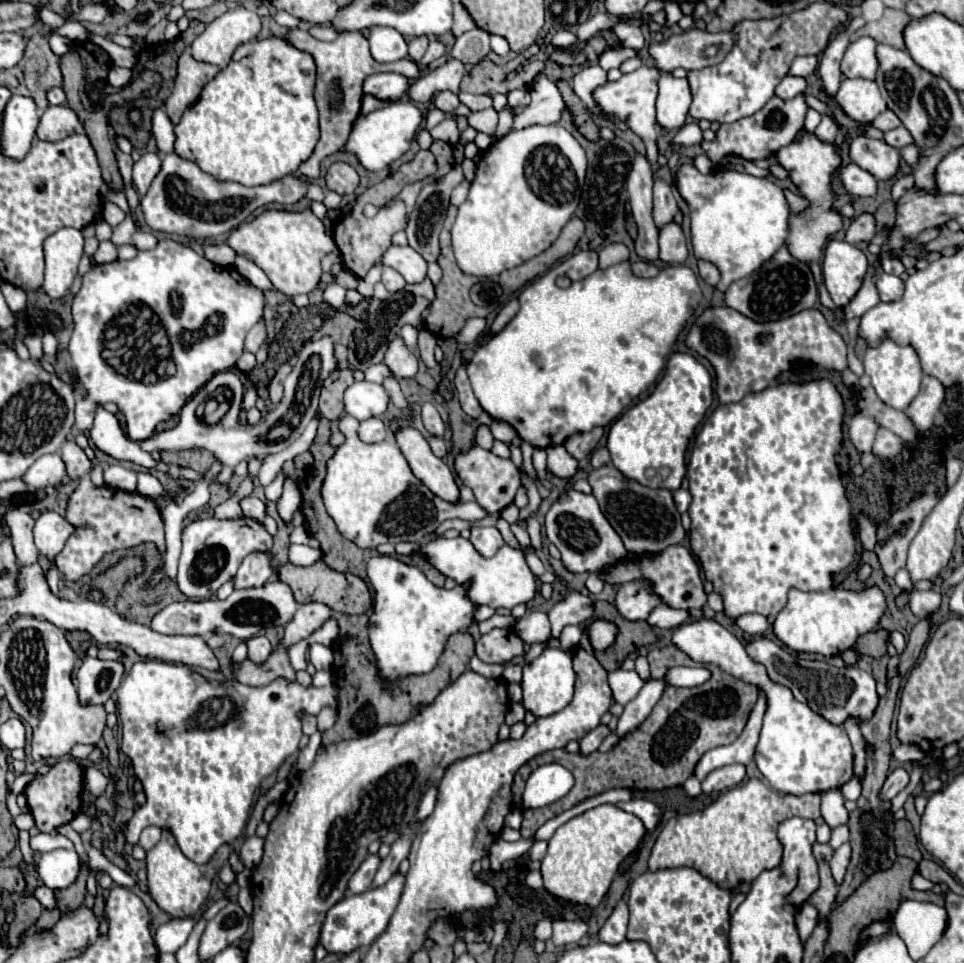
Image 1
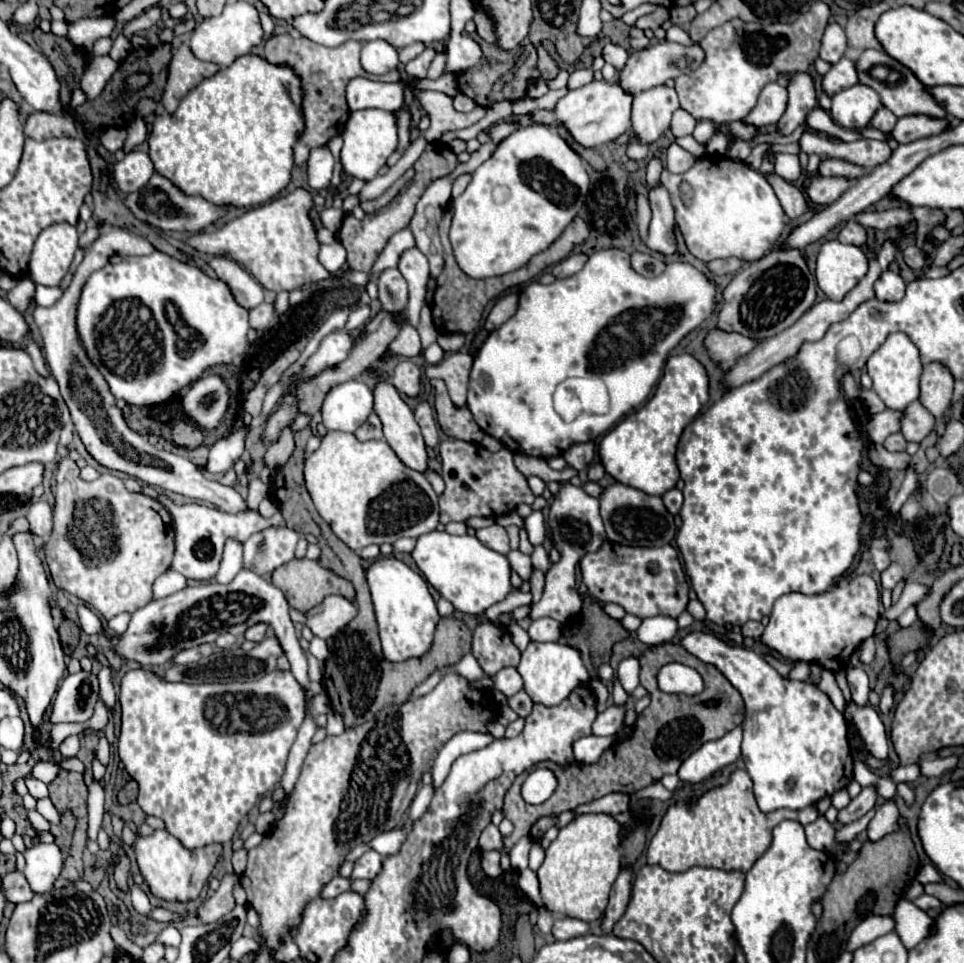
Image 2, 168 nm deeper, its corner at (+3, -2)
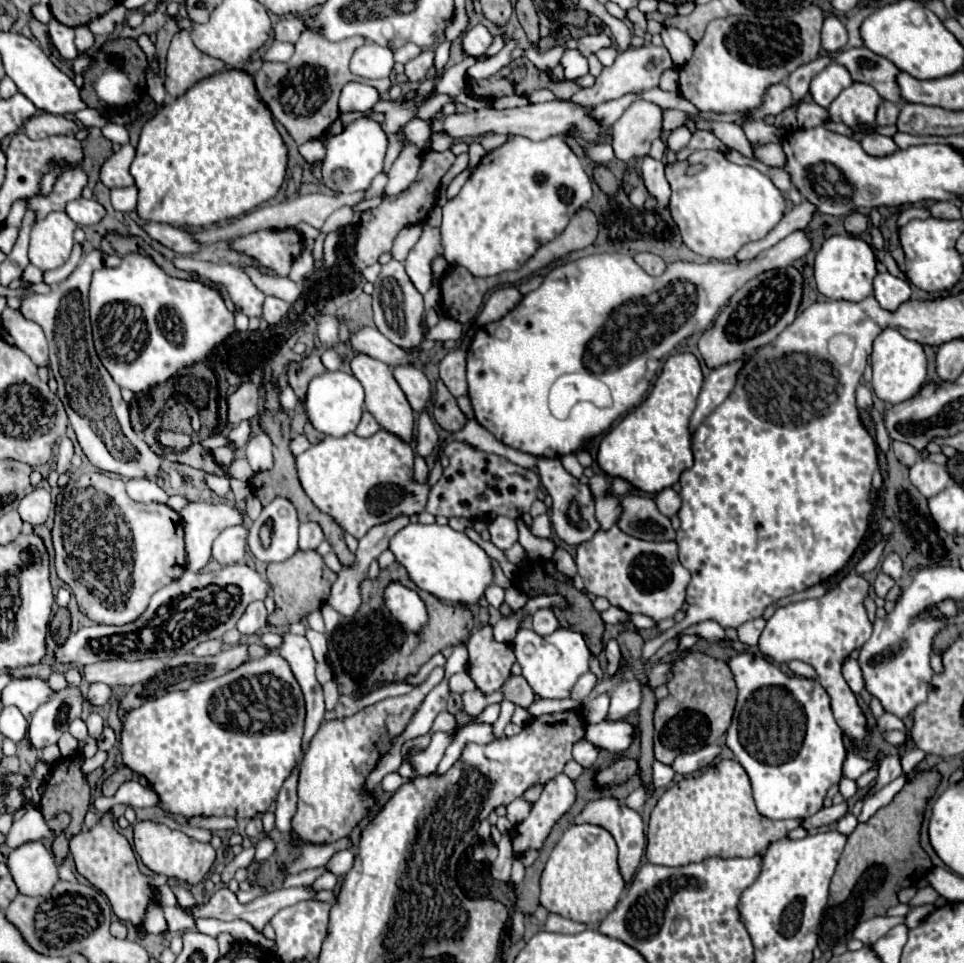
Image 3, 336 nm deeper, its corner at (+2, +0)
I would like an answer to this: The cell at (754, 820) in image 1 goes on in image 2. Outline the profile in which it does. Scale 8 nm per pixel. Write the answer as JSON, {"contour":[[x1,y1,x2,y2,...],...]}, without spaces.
{"contour":[[735,769,725,785,705,791,697,799,679,801,665,811,657,833,647,845,647,863,659,865,671,873,687,871,693,865,747,873,749,867,753,867,753,863,769,849,773,827,785,819,809,825,817,819,817,809,805,807,805,811,763,813,757,807,753,783,747,771]]}

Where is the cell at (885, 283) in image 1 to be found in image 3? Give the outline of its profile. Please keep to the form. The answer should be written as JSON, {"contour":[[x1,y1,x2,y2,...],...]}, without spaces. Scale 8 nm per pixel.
{"contour":[[888,271,874,277,874,297,888,311,894,311,900,303,908,301,910,293,910,285,904,279,890,275]]}

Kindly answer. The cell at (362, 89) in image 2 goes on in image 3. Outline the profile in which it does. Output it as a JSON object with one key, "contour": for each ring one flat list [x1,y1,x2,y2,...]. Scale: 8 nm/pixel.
{"contour":[[352,81,342,89,340,95,340,113,348,111,368,111,380,99,378,91,372,85]]}

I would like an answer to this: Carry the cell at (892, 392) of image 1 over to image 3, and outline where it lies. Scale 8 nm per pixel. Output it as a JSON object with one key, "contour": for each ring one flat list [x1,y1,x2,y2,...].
{"contour":[[884,329,876,341,874,351,870,355,870,365,874,371,872,389,884,403,898,403,914,397,918,389,926,383,926,355,920,343,906,339,896,329]]}

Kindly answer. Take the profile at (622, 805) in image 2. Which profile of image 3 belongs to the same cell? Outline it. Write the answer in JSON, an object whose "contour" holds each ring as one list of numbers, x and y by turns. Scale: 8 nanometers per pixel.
{"contour":[[558,775,548,781,530,815,512,829,512,847,520,857,526,849,540,849,556,821,576,803,576,787,570,777]]}

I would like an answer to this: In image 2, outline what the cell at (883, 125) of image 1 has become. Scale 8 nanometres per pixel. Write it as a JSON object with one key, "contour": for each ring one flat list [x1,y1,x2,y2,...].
{"contour":[[881,107,881,109,873,115,873,119,871,119,871,125,873,125,875,129,879,129,879,131,885,131,885,133,891,133,891,129,895,127,895,123,897,123,897,117,895,117,887,107]]}

